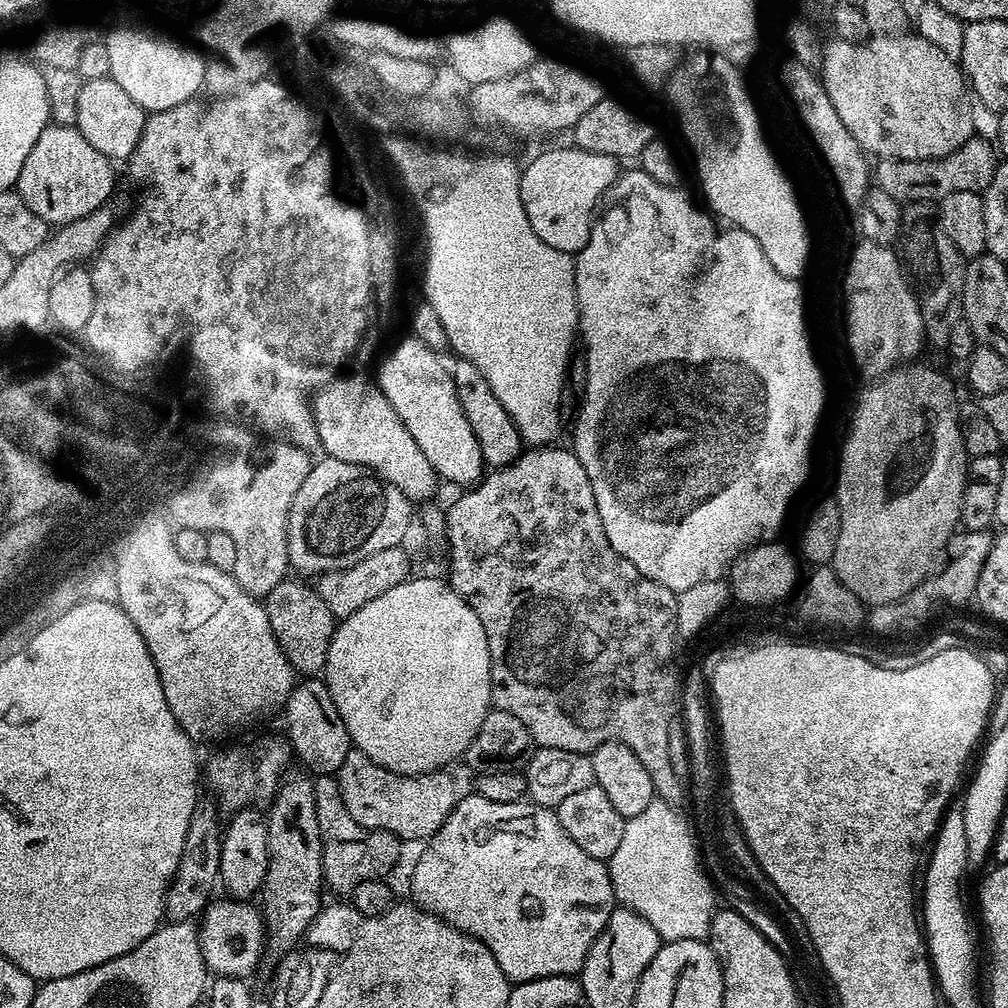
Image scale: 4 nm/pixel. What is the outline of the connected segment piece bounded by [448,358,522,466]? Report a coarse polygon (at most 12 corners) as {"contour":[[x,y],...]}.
{"contour":[[474,362],[448,364],[485,465],[515,459],[522,437]]}

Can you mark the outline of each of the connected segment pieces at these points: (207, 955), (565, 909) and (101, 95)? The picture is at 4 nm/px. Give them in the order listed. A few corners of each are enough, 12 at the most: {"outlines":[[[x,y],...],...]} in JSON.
{"outlines":[[[213,899],[198,920],[204,966],[244,980],[266,952],[264,917]],[[461,795],[412,868],[513,985],[583,973],[618,901],[553,809]],[[110,78],[85,80],[74,127],[109,158],[131,153],[146,113]]]}

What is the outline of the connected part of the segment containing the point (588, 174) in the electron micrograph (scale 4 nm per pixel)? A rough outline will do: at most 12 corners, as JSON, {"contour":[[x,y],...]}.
{"contour":[[540,152],[520,174],[532,232],[575,254],[576,212],[595,205],[617,157]]}

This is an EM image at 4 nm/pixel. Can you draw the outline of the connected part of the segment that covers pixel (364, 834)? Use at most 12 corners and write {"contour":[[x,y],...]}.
{"contour":[[335,775],[316,776],[314,814],[329,888],[348,898],[387,877],[400,837],[364,828]]}

